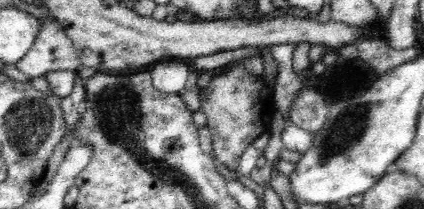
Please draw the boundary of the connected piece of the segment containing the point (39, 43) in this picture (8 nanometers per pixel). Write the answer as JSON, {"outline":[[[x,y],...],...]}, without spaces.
{"outline":[[[54,17],[41,20],[41,31],[30,51],[16,63],[16,67],[30,77],[45,76],[51,71],[75,71],[81,65],[72,40]]]}

